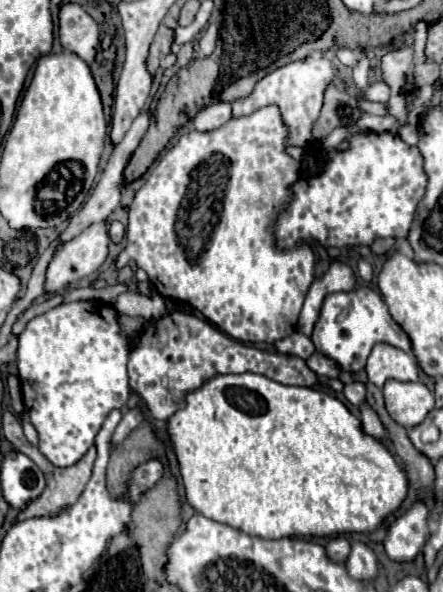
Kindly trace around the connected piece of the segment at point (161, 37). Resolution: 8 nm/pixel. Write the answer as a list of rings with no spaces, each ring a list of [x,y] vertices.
[[[165,25],[159,27],[155,39],[153,39],[153,45],[151,45],[151,51],[149,51],[149,57],[147,57],[147,67],[151,73],[157,71],[159,67],[159,59],[163,53],[167,53],[171,49],[171,43],[173,43],[173,31],[167,29]]]

